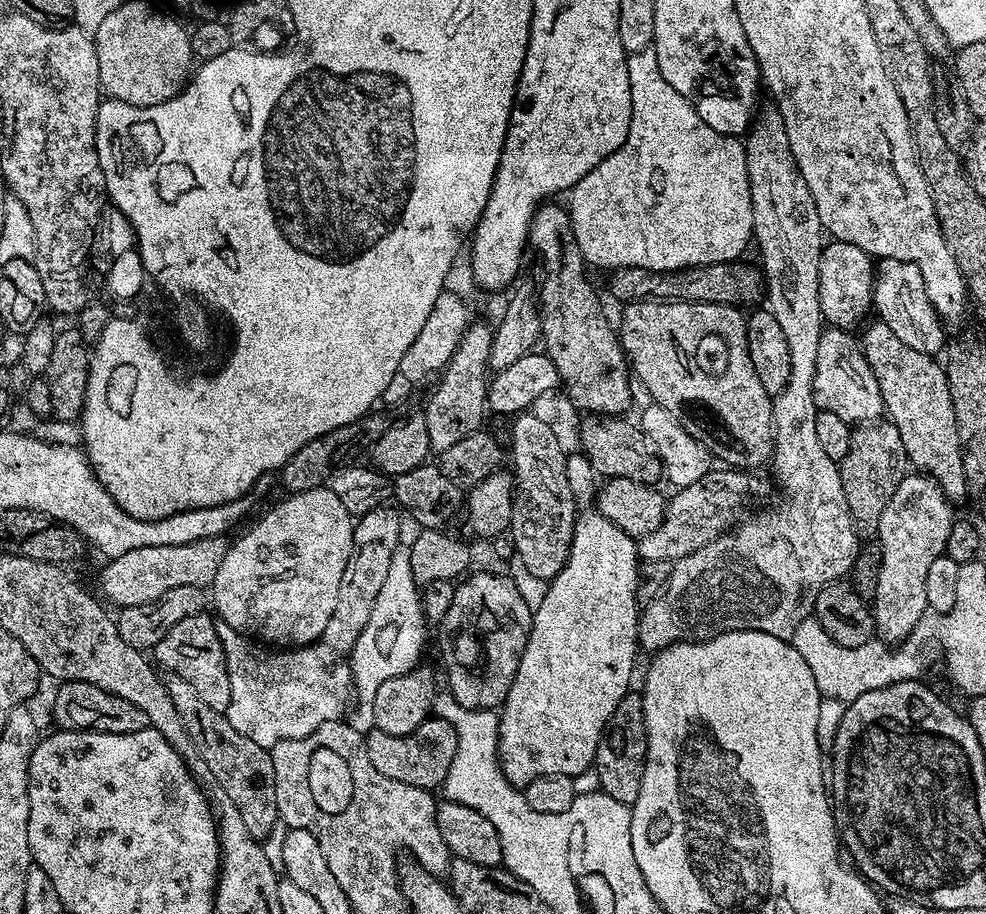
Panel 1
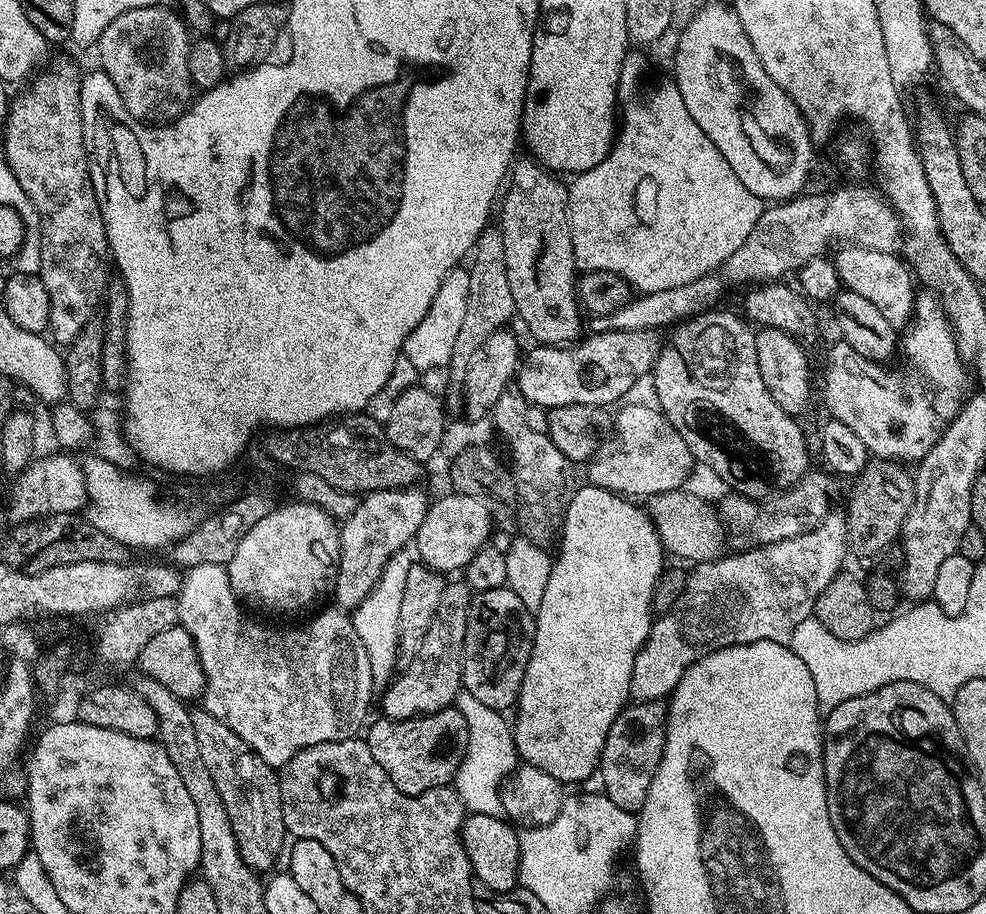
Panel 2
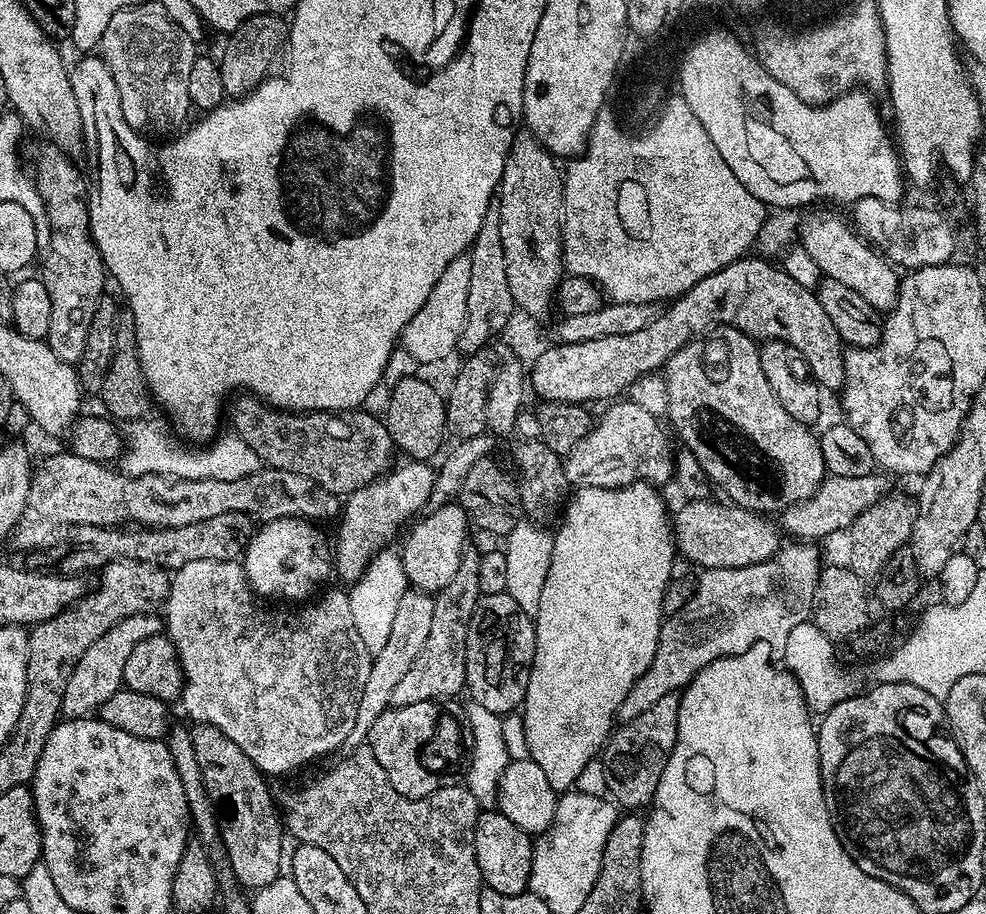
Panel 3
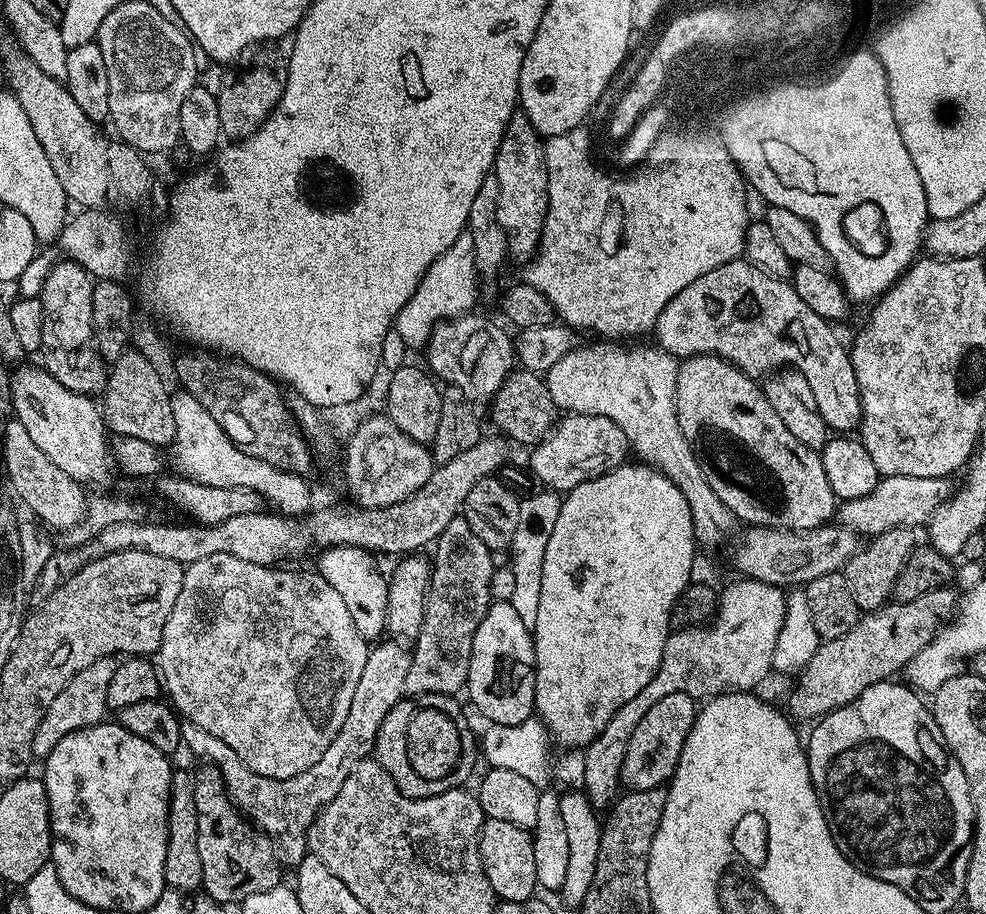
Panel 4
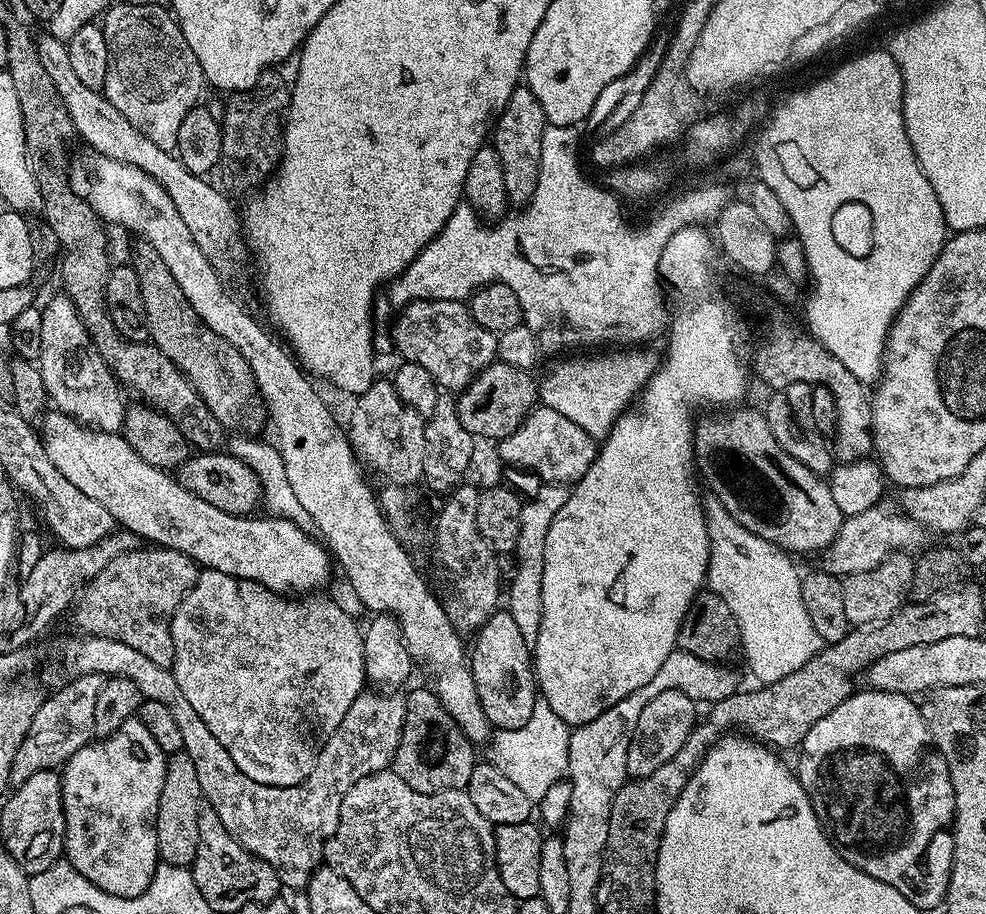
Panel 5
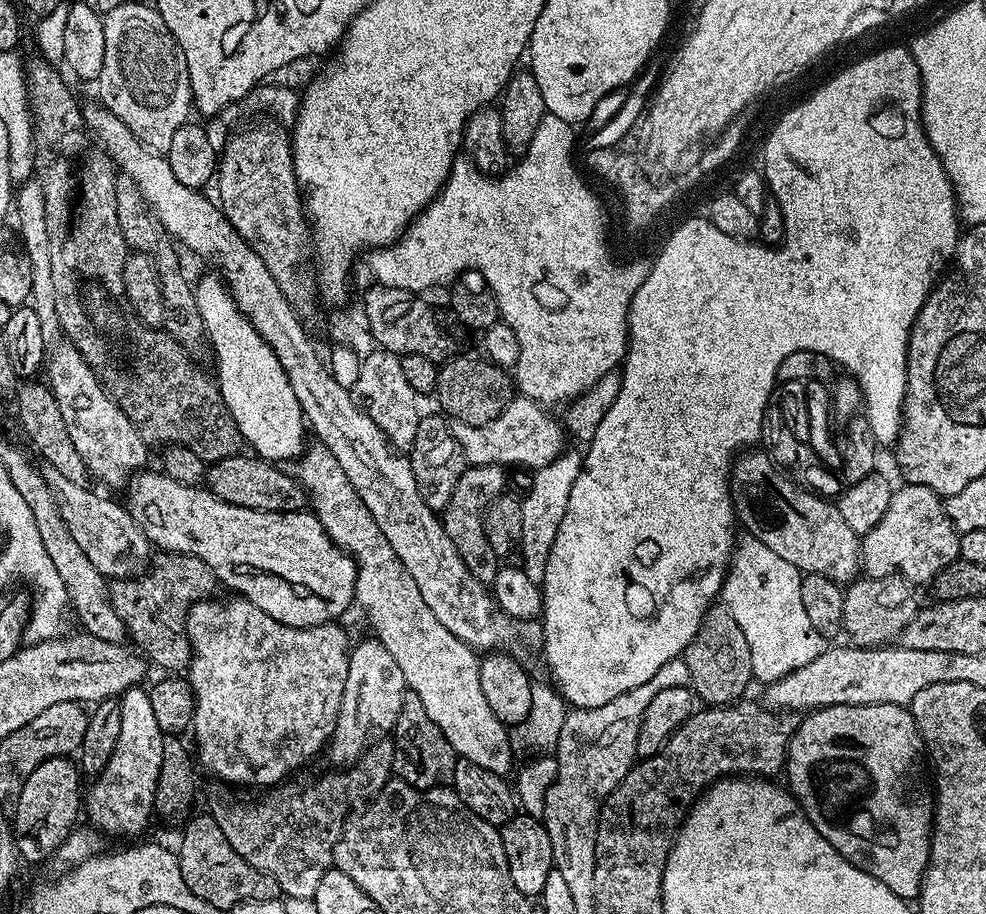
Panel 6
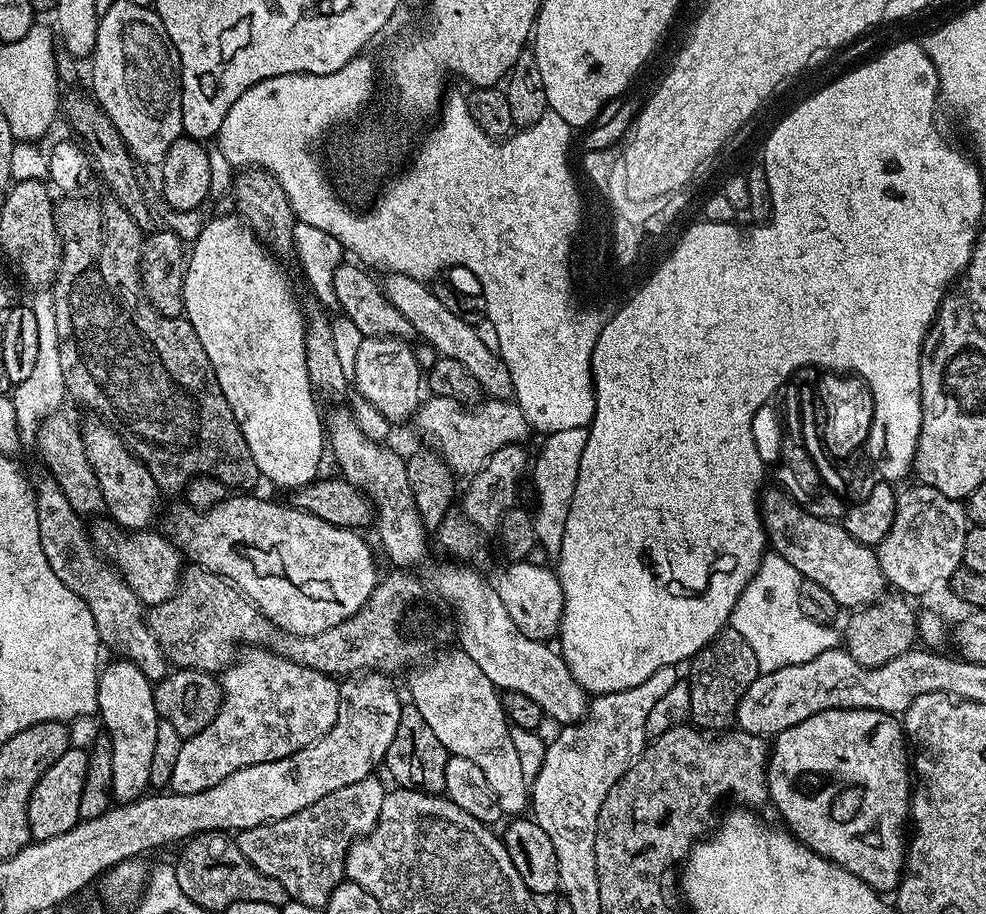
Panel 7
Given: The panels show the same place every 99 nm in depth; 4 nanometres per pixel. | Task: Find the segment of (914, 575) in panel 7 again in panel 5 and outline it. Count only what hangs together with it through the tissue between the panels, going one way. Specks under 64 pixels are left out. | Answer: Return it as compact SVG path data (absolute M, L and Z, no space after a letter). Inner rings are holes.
M884 507L862 510L862 514L844 518L844 524L838 530L834 542L830 542L830 546L822 553L823 571L829 572L832 576L847 578L874 570L887 556L892 556L896 552L912 554L925 547L926 529L923 524L905 516L903 511L895 507L894 509Z

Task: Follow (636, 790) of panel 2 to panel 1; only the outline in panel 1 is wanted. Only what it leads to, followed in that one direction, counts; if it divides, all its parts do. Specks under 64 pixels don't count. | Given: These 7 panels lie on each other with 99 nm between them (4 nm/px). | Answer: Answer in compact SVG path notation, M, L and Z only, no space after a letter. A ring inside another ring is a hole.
M629 690L618 702L618 710L608 719L604 733L600 735L600 745L596 751L594 768L598 772L599 791L618 798L618 802L631 805L642 790L642 774L648 749L648 730L644 717L644 697L639 691Z

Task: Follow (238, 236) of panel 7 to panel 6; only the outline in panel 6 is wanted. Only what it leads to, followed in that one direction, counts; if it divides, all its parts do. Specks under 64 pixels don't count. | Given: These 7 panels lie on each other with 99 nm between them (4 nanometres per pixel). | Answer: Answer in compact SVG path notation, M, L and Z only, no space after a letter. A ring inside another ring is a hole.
M213 275L195 281L198 314L202 314L204 333L216 355L215 379L238 426L240 439L262 460L295 461L306 447L306 421L290 379L270 346L240 312L227 284L219 275Z

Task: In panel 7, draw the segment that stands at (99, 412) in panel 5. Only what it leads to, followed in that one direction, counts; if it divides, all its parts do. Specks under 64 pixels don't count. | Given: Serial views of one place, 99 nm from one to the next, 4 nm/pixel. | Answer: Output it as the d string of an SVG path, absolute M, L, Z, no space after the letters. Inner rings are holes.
M100 427L104 428L96 428L93 432L85 431L83 440L86 454L91 457L94 475L98 478L107 515L122 529L147 529L151 525L148 523L156 516L156 499L161 499L162 493L148 468L126 443L125 437L117 434L111 427Z

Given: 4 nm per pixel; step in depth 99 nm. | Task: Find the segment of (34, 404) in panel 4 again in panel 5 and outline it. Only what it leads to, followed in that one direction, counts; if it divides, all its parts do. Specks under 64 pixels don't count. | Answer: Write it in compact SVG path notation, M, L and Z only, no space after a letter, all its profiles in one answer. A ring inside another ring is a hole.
M59 410L45 411L43 422L43 444L59 473L78 486L87 497L94 498L104 506L121 529L132 531L149 545L173 548L204 568L214 568L243 580L253 580L281 594L308 594L311 588L320 588L333 579L334 560L327 547L315 535L302 531L293 520L281 520L278 516L267 514L226 514L226 510L218 510L218 506L202 502L198 494L190 494L190 490L177 482L171 471L144 462L120 432L98 432Z

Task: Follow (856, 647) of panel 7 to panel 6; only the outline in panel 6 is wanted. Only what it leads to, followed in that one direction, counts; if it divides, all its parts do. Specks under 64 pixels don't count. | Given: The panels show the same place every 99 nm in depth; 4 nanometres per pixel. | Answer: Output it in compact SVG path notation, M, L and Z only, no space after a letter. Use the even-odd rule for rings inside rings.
M887 576L886 578L857 578L844 588L843 631L853 645L858 648L879 648L888 646L911 620L916 617L918 604L908 600L912 596L914 585L904 576Z

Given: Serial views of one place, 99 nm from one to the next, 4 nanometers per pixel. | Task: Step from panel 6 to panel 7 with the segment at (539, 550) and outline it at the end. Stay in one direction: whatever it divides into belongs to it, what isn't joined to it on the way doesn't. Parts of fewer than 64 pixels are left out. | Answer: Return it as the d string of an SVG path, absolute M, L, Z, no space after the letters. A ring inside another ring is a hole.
M588 428L558 430L543 437L540 457L535 457L530 476L536 479L536 508L534 507L534 530L537 545L548 556L559 557L562 538L566 538L566 518L570 515L570 502L574 498L574 486L578 482L578 466L582 463L582 450L586 450Z

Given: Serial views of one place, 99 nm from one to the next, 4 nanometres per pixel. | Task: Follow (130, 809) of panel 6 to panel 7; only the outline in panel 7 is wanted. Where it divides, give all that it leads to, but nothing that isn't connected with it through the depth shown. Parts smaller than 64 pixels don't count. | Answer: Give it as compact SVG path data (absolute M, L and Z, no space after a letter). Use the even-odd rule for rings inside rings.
M116 658L113 664L105 663L99 669L96 682L96 707L98 717L104 723L103 731L112 742L112 753L114 754L114 778L112 779L112 794L117 801L127 802L139 800L145 795L149 787L150 760L154 751L154 742L157 737L158 726L161 722L159 714L154 706L153 681L148 680L146 674L125 658Z

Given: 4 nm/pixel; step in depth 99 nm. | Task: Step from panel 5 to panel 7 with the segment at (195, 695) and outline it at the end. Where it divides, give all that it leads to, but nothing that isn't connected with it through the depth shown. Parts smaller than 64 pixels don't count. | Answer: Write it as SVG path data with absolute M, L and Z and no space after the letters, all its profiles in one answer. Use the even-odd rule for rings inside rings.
M248 650L222 673L224 700L218 714L206 730L187 737L178 753L171 780L171 791L178 795L196 794L222 782L227 775L256 763L274 762L294 755L298 750L310 747L322 739L335 724L338 716L340 684L333 677L313 668L302 666L271 650Z

